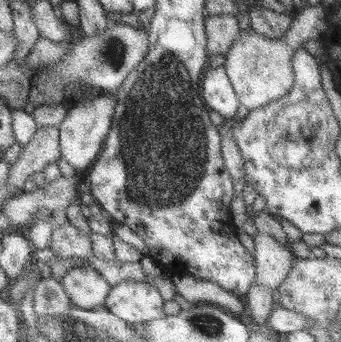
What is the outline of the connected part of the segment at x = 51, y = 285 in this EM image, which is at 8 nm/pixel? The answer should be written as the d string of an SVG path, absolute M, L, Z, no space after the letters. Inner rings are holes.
M53 276L38 281L33 291L33 302L39 317L65 314L65 311L72 306L60 280Z

